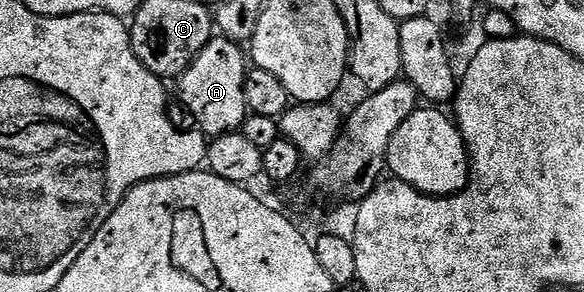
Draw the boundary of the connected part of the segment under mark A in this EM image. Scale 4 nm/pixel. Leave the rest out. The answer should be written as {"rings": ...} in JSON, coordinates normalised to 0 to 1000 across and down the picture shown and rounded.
{"rings":[[[380,120],[363,123],[344,188],[330,212],[313,260],[305,267],[307,332],[317,370],[327,384],[339,438],[356,473],[366,476],[387,455],[406,455],[423,418],[426,377],[420,353],[420,284],[426,195],[418,158],[408,140],[394,140]]]}

